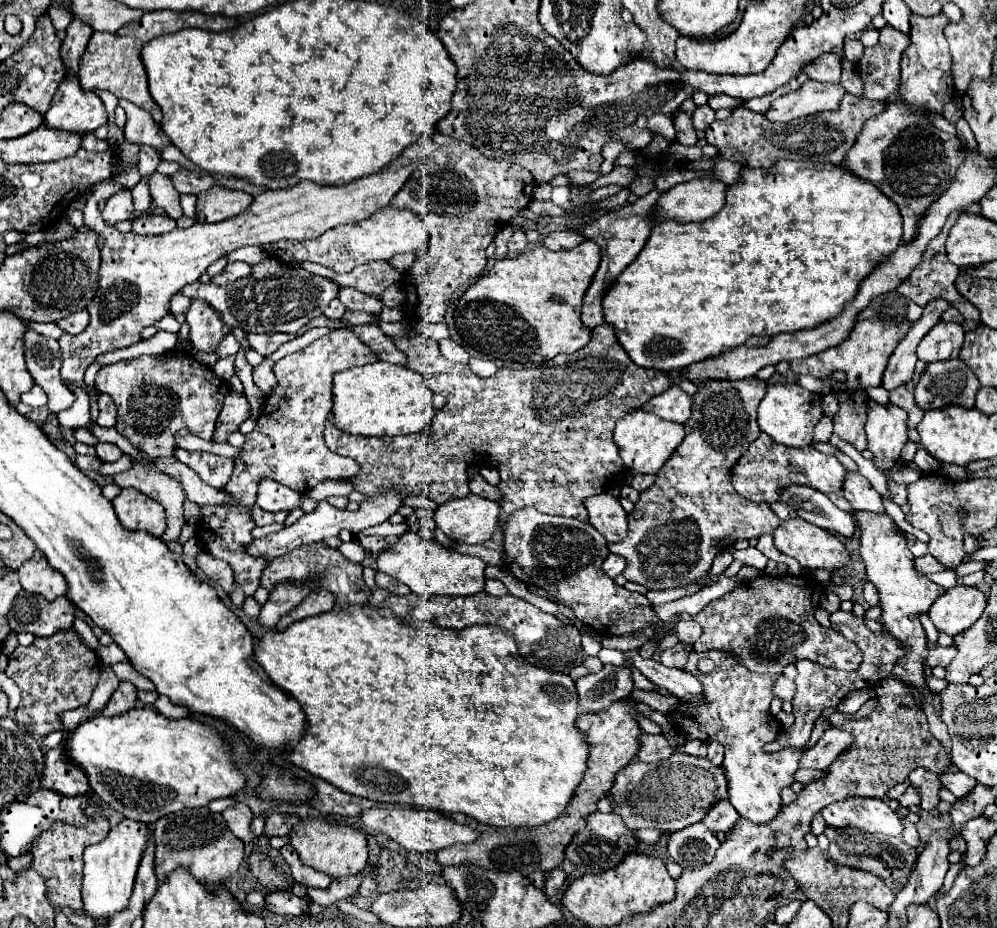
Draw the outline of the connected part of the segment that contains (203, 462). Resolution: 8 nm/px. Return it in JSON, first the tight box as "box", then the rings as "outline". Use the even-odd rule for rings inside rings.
{"box":[174,449,234,489],"outline":[[[176,449],[174,457],[182,463],[186,463],[188,467],[192,467],[208,485],[220,489],[228,477],[232,475],[234,469],[234,459],[228,457],[220,457],[220,455],[212,455],[212,453],[200,453],[200,451],[184,451],[184,449]]]}

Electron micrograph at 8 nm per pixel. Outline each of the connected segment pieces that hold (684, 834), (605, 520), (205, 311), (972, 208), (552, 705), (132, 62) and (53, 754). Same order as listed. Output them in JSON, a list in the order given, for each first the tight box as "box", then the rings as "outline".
[{"box":[668,823,718,869],"outline":[[[696,823],[670,835],[668,855],[682,869],[698,869],[714,859],[718,847],[718,837],[704,823]]]},{"box":[584,493,628,543],"outline":[[[600,493],[588,497],[588,501],[584,501],[584,507],[588,509],[588,523],[600,531],[608,543],[618,543],[626,537],[628,515],[616,497]]]},{"box":[186,299,222,353],"outline":[[[202,299],[192,301],[192,307],[186,313],[186,323],[190,325],[190,341],[194,349],[212,353],[222,341],[222,323]]]},{"box":[896,203,980,331],"outline":[[[972,203],[972,205],[968,205],[966,209],[962,209],[962,211],[958,211],[958,213],[952,213],[952,215],[948,217],[948,221],[946,221],[946,225],[942,227],[940,235],[934,237],[934,239],[928,243],[926,251],[922,253],[922,263],[918,263],[918,265],[914,267],[914,271],[912,271],[904,281],[900,281],[900,285],[896,287],[896,291],[898,291],[900,295],[904,295],[904,297],[910,297],[910,299],[912,299],[916,305],[920,305],[920,307],[926,307],[926,305],[928,305],[930,301],[934,301],[934,299],[944,299],[944,301],[948,301],[950,307],[956,307],[956,309],[964,315],[964,323],[962,323],[962,327],[964,327],[966,331],[970,331],[972,327],[980,325],[980,313],[978,313],[978,309],[976,309],[972,303],[968,303],[966,299],[960,297],[960,293],[956,293],[954,279],[958,277],[958,271],[960,271],[960,269],[956,269],[956,265],[952,265],[952,263],[948,261],[946,251],[944,251],[946,235],[948,235],[950,227],[954,225],[954,221],[958,219],[960,213],[980,215],[980,203]]]},{"box":[254,605,590,827],"outline":[[[364,605],[352,609],[332,609],[322,617],[308,617],[304,621],[296,621],[296,625],[290,625],[284,633],[268,631],[256,645],[254,657],[278,687],[290,693],[300,703],[306,715],[306,735],[288,755],[290,761],[296,767],[308,771],[310,775],[332,783],[344,793],[372,799],[378,803],[406,803],[446,813],[464,813],[478,823],[492,827],[538,827],[560,817],[560,813],[564,813],[564,809],[576,795],[576,789],[584,781],[590,747],[584,747],[584,733],[576,725],[578,693],[574,681],[564,673],[538,669],[524,661],[516,651],[514,635],[504,629],[496,629],[492,625],[470,625],[462,631],[454,631],[442,629],[432,623],[412,627],[400,621],[390,609],[376,609]]]},{"box":[80,11,238,123],"outline":[[[150,11],[144,13],[140,17],[140,21],[132,21],[124,27],[120,27],[116,33],[92,33],[88,47],[84,51],[84,55],[80,57],[80,85],[86,91],[94,91],[94,89],[108,89],[112,91],[116,97],[126,97],[128,101],[132,101],[134,105],[142,107],[144,111],[148,111],[158,123],[162,121],[162,111],[158,109],[158,103],[152,99],[150,91],[148,91],[148,75],[146,75],[146,67],[142,63],[142,47],[146,43],[150,43],[154,37],[162,37],[162,35],[172,35],[180,29],[188,29],[188,27],[200,27],[206,31],[224,31],[230,27],[236,27],[238,21],[232,17],[224,17],[224,15],[206,15],[202,11]]]},{"box":[42,743,90,795],"outline":[[[62,743],[46,753],[42,787],[56,789],[64,795],[78,795],[78,793],[86,793],[90,789],[84,773],[80,773],[80,769],[76,769],[74,765],[68,765],[68,761],[64,761]]]}]

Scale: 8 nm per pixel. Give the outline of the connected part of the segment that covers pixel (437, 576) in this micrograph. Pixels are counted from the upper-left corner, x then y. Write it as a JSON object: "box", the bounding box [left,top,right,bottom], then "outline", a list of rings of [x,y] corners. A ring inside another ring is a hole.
{"box":[376,533,484,597],"outline":[[[404,533],[394,547],[376,557],[378,571],[392,575],[408,585],[418,595],[448,595],[466,597],[484,591],[484,567],[480,557],[456,553],[436,541],[426,541],[418,533]]]}

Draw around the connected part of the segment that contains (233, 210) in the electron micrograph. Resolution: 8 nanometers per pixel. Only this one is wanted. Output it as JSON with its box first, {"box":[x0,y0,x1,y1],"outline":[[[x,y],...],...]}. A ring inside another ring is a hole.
{"box":[196,187,252,223],"outline":[[[212,187],[198,195],[196,223],[218,223],[218,221],[236,217],[250,203],[252,203],[252,195],[244,191]]]}

